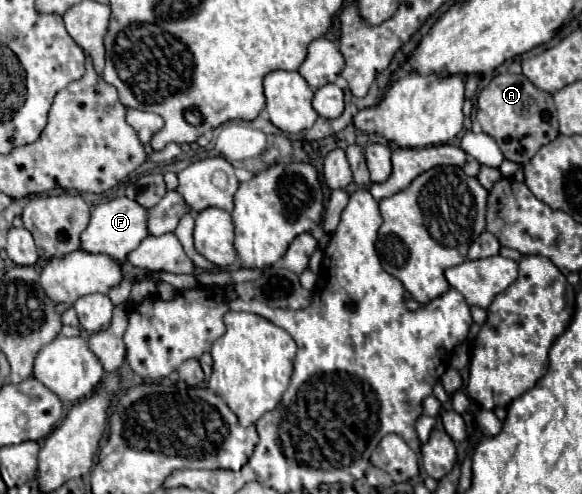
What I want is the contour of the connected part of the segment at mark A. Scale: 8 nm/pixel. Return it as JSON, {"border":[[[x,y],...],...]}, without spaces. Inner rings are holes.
{"border":[[[496,74],[492,82],[478,94],[476,120],[482,130],[496,140],[506,160],[526,164],[538,148],[550,144],[558,136],[558,118],[552,94],[538,90],[524,74]]]}

